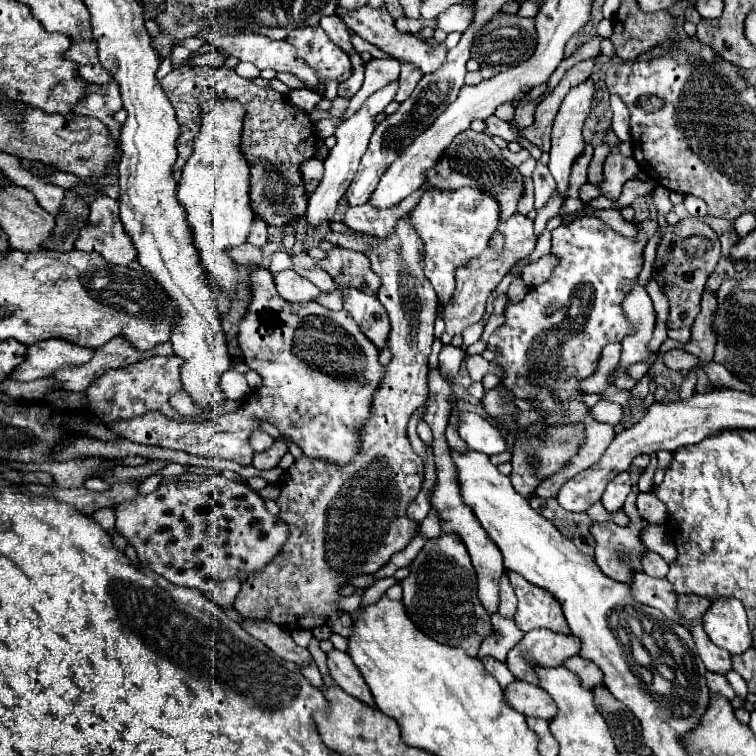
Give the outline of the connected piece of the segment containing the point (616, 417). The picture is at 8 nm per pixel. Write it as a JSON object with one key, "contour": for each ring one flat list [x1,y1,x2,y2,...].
{"contour":[[601,399,591,408,590,414,601,423,615,426,621,420,623,411,619,404]]}

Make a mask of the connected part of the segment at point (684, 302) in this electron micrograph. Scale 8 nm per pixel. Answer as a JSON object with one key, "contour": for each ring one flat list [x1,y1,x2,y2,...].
{"contour":[[696,217,680,219,676,225,668,225,664,239,658,245,654,279,666,293,670,301,668,329,690,327,700,313,700,301,704,293,704,283,708,275,714,271,720,259,720,239,716,231]]}

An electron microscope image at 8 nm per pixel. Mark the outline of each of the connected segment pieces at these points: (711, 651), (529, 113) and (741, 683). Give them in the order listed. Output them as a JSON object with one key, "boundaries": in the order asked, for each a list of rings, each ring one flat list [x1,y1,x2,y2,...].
{"boundaries":[[[696,623,696,629,692,629,692,635,694,635,694,641,696,641,696,649,706,665,708,671,712,673,720,673,720,675,726,675,730,669,732,669,732,655,720,647,716,647,708,635,704,633,702,629,702,623]],[[536,97,536,99,532,99,526,107,522,107,522,109,516,109,516,125,518,127,528,127,528,125,532,125,532,117,534,117,534,109,536,109,536,103,540,101,540,97]],[[732,671,732,673,728,673,726,675,726,679,730,681,730,685,732,685,732,689,736,691,736,695,740,697,740,699,746,699,746,695,748,695,748,689,746,689,746,681,736,673,736,671]]]}

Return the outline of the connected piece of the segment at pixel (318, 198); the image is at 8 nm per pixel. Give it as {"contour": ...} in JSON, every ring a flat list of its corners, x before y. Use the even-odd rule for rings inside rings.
{"contour":[[398,81,388,83,386,87,382,87,376,93,372,93,364,101,360,111,356,111,348,119,338,121,336,131,334,131,334,137,336,137,338,143,334,145,334,149,330,149,330,155,324,159,324,167,326,167,324,177,322,177,318,189,310,195,310,203,308,203,308,211,306,211,306,239,312,239,312,235,316,233,316,229,322,223,330,223,332,221,332,215,334,215,334,211,338,207,338,201,340,201,340,197,344,197,344,193,346,193,346,189,348,189,348,185,350,185,350,181,352,181,352,177,354,177,354,173,356,173,356,169,360,165,360,159,362,159,362,155,368,149,370,137,372,137,372,133,376,129,376,115,382,113,386,109,386,105,396,97,398,87,400,87]]}

